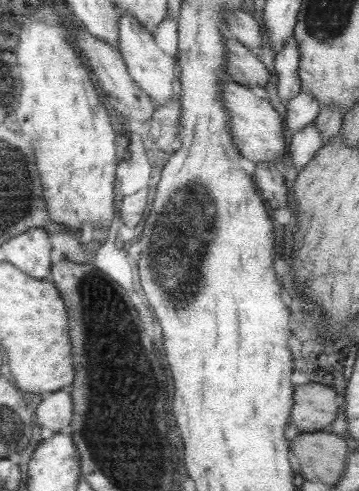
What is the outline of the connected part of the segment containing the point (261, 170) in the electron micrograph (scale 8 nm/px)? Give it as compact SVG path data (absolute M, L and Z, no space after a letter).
M255 163L252 180L258 190L258 195L269 207L287 207L285 193L287 188L283 183L284 177L275 168L275 163Z

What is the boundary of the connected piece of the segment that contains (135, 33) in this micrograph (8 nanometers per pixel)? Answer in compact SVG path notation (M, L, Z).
M121 11L116 18L116 46L126 66L128 75L135 84L151 99L152 106L163 106L171 98L176 87L173 74L174 58L166 55L153 40L152 34L143 30L133 16Z

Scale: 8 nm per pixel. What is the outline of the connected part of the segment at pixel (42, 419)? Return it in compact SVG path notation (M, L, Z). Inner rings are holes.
M55 391L46 393L43 400L37 403L33 411L35 416L35 424L40 428L51 430L53 435L59 432L71 432L69 428L69 420L71 420L71 398L65 392Z

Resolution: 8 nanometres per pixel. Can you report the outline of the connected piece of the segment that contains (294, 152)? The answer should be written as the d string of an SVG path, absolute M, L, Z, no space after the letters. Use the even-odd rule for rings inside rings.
M308 124L305 128L296 129L287 134L287 152L292 168L299 171L311 159L312 156L323 146L321 137L316 131L314 124Z

